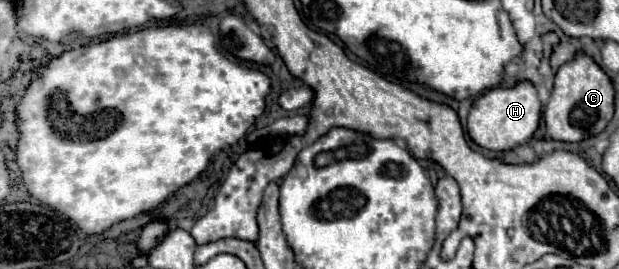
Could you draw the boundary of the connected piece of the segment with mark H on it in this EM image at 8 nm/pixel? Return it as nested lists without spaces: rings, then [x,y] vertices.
[[[524,79],[508,89],[496,87],[496,89],[482,93],[472,103],[466,129],[468,129],[468,135],[472,137],[472,141],[478,143],[480,147],[486,147],[492,151],[506,151],[506,149],[526,143],[534,135],[534,131],[538,129],[538,123],[540,123],[540,109],[542,109],[542,105],[540,105],[536,87]]]

